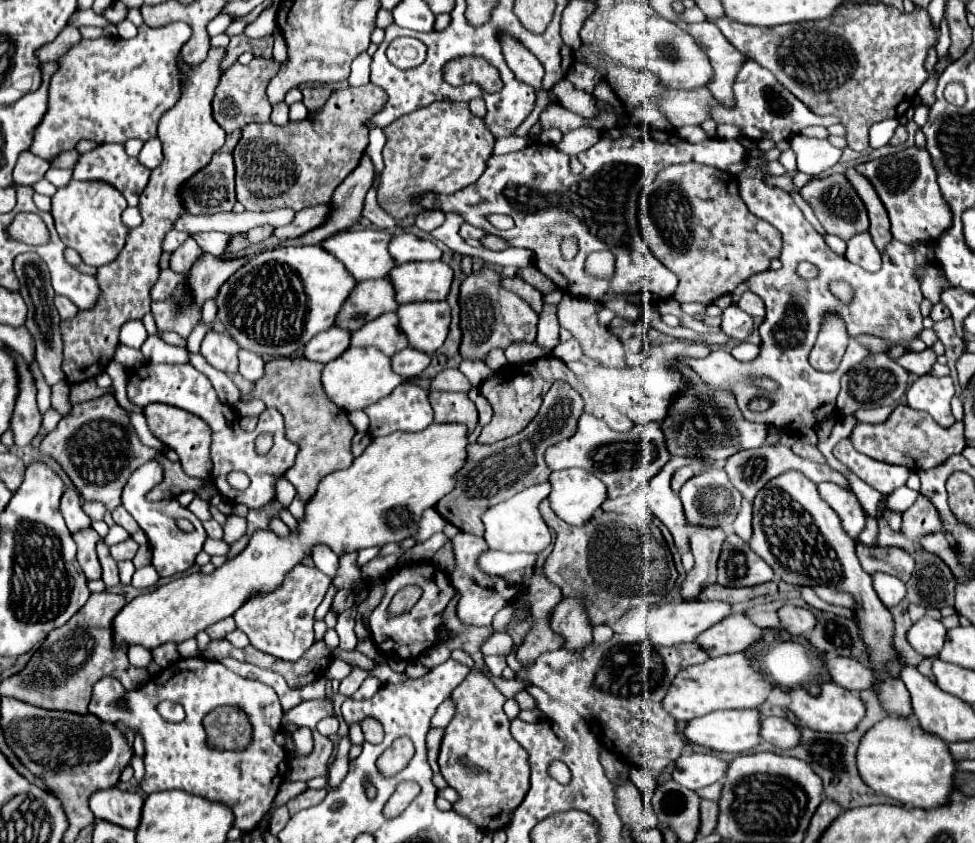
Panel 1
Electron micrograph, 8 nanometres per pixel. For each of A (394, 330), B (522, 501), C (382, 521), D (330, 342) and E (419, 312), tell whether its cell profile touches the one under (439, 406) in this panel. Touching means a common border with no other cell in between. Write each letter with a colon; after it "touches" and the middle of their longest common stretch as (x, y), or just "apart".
A: apart
B: apart
C: touches (453, 422)
D: apart
E: apart

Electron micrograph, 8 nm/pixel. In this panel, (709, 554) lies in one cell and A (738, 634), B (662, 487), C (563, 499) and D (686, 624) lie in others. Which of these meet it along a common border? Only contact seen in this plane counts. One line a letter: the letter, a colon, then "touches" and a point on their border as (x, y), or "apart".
A: apart
B: touches (688, 535)
C: apart
D: touches (687, 601)

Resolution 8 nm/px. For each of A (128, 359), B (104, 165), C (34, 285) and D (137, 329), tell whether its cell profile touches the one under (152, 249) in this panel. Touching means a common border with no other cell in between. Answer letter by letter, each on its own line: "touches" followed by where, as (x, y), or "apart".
A: touches (114, 351)
B: touches (144, 189)
C: touches (61, 351)
D: touches (122, 325)

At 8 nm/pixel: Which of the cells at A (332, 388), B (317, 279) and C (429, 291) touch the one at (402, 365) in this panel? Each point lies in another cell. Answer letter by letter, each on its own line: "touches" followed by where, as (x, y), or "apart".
A: touches (395, 371)
B: apart
C: apart

